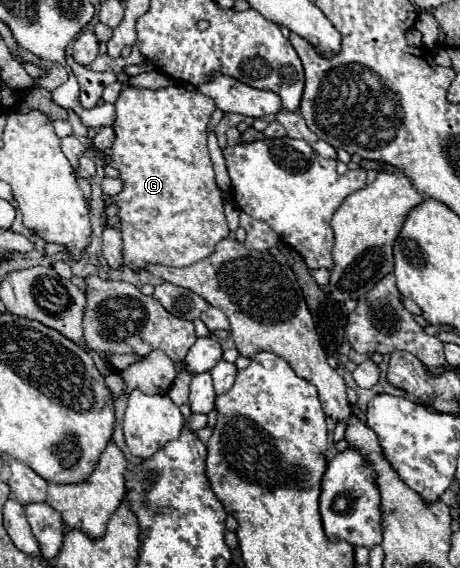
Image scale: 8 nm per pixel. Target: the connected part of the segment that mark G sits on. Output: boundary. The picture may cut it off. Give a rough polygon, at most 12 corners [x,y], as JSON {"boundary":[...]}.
{"boundary":[[115,101],[123,259],[189,267],[229,235],[215,101]]}

